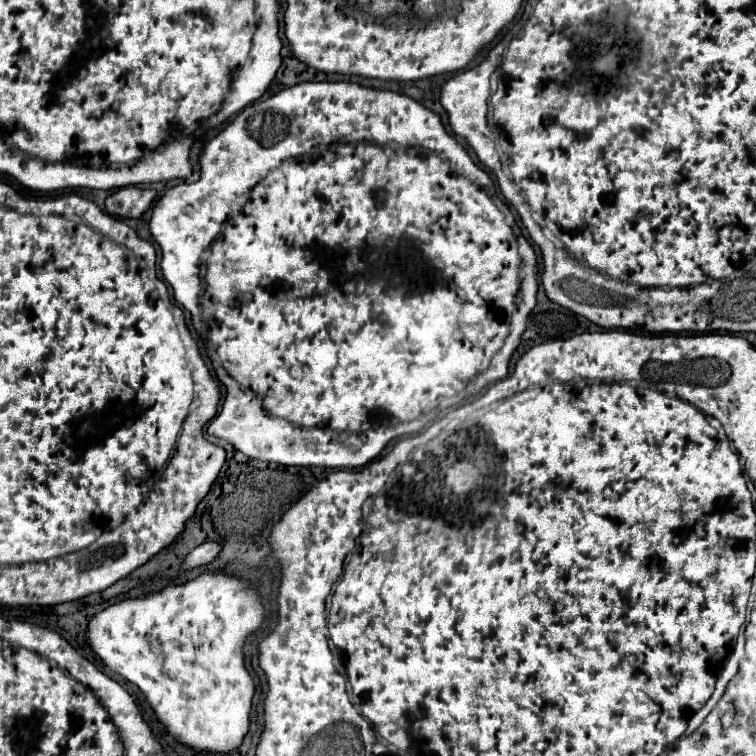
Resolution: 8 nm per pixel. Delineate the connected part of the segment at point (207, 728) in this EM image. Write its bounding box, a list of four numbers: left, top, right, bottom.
[88,572,264,752]

